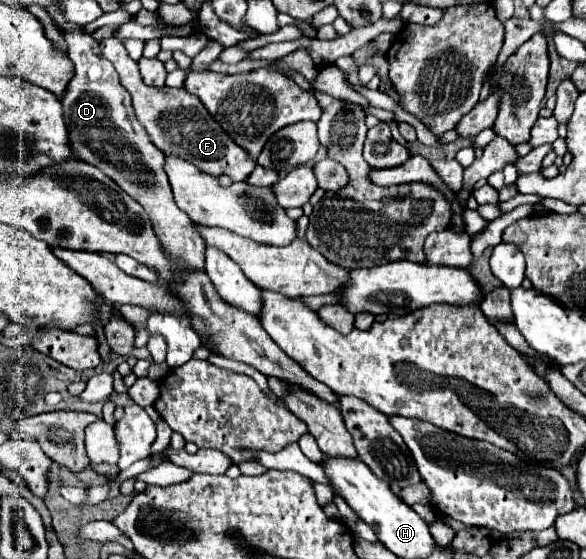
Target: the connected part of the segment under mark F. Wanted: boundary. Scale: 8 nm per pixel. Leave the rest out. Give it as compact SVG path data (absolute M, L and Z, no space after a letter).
M116 38L102 40L100 50L102 50L102 56L114 64L122 86L130 92L136 118L146 128L152 144L160 148L166 156L178 156L210 176L226 174L232 178L232 182L240 182L254 170L256 166L254 158L248 158L248 154L244 154L244 150L240 150L228 138L228 134L214 122L214 118L208 114L208 110L198 100L198 96L190 94L186 88L146 86L138 72L138 62L128 56L124 44Z

